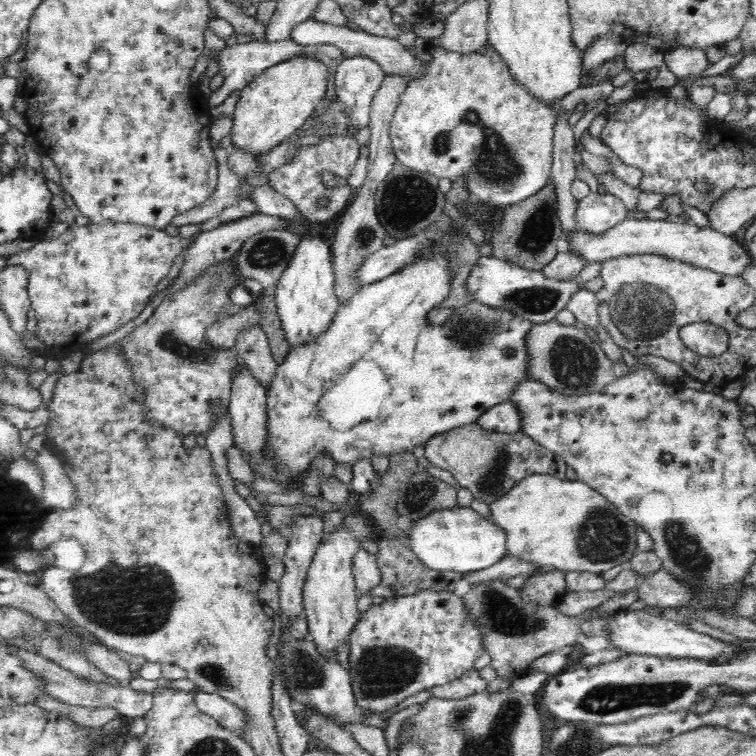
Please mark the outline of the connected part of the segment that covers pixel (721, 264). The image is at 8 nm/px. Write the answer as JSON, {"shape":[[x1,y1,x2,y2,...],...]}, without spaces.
{"shape":[[626,219,618,226,602,232,602,234,587,234,576,232,570,238,569,250,581,254,589,263,620,258,626,255,662,255,672,260,716,272,722,276,738,276,742,279,746,268,754,266,754,260,745,246,740,246,734,236,726,236,710,227,700,228,694,222,685,224,667,222,667,220]]}

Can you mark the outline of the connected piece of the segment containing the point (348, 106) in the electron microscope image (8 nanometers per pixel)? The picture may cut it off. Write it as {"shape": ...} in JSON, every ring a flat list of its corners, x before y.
{"shape":[[363,54,343,58,337,65,335,94,351,120,354,133,369,124,372,98,384,76,378,62]]}

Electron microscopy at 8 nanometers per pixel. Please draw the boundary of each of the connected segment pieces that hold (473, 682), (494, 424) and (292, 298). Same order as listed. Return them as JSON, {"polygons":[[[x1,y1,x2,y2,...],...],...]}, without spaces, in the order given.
{"polygons":[[[473,667,464,672,457,680,448,682,443,686,433,686,432,689,427,689,426,691,432,694,432,698,457,700,473,696,478,692,483,692,486,688,486,680,482,680,478,669]],[[510,400,488,409,479,416,477,423,488,430,513,433,523,430,522,419,519,408]],[[305,236,294,253,290,266,282,274,274,288,276,311,280,317,280,327,284,329,285,340,296,350,308,346,312,340,320,338,332,324,339,302,334,290,335,275,332,263,331,246,320,237]]]}

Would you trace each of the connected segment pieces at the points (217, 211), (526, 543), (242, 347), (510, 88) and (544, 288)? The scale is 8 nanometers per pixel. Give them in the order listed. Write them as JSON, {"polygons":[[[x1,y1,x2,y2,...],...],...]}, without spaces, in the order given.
{"polygons":[[[216,146,213,150,218,165,218,182,214,194,210,195,205,204,177,215,170,225,180,227,185,224,204,223,222,215,223,211,243,199,238,191,242,188,242,179,230,171,227,146]],[[530,475,500,500,484,509,491,511,491,521,503,528,507,534,507,554,522,560,558,571,591,572,601,575,606,570,629,562,637,551,637,525,631,518,624,516,620,509,596,489,584,482,571,479,559,480,550,475]],[[260,325,246,329,235,344,237,359,266,389,266,396,276,376,277,364,272,357,269,343]],[[434,51,432,61,426,64,424,76,412,79,408,86,390,120,388,130,395,161,418,172,448,178,450,182,464,179,474,202,501,210,527,200,551,180,553,130,557,120,562,115,570,116,578,104,607,99,615,88,610,78,602,78,592,86,580,87,570,92,560,100,558,108,552,110,512,79,508,65,498,53,460,54,448,51]],[[482,256,473,267,467,288,473,300,490,307,511,310,533,324,554,319,560,310,567,308,572,295,576,294,578,289,582,289,578,278,558,281,558,279,546,277,542,271,525,270,496,257]]]}

